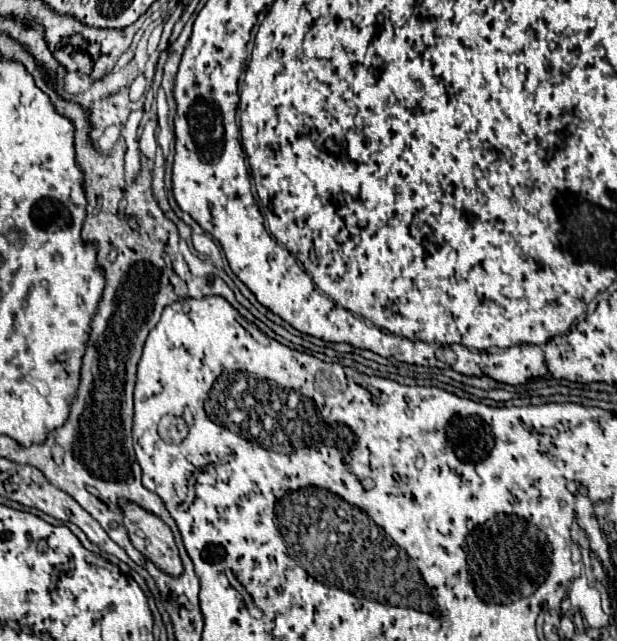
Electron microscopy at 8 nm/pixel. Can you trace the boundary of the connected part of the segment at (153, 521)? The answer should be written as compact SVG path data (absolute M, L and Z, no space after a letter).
M126 504L124 526L136 550L152 560L162 572L166 572L168 576L180 576L184 572L174 536L158 516L142 510L136 504Z

